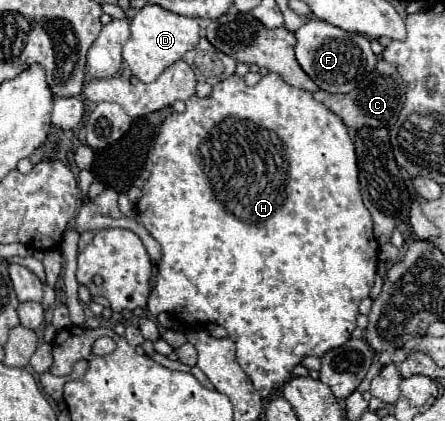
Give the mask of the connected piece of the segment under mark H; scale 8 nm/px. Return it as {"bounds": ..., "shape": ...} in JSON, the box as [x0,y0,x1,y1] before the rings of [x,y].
{"bounds":[137,72,377,398],"shape":[[[269,72],[255,86],[247,86],[245,80],[237,74],[225,78],[223,82],[213,86],[209,98],[193,96],[187,102],[185,112],[169,114],[161,128],[159,136],[147,156],[145,168],[149,170],[149,178],[143,186],[143,196],[137,202],[137,216],[141,224],[151,232],[151,236],[163,248],[163,260],[157,270],[155,288],[147,300],[147,310],[151,316],[159,316],[161,312],[169,312],[171,316],[186,320],[186,315],[197,324],[217,322],[229,332],[229,338],[237,346],[237,362],[251,378],[253,386],[265,398],[273,388],[285,384],[291,378],[291,370],[305,356],[321,356],[325,350],[337,348],[345,344],[355,330],[357,306],[363,298],[369,296],[375,270],[377,270],[377,240],[373,236],[373,222],[369,210],[365,208],[359,192],[359,168],[355,156],[355,144],[349,136],[349,128],[341,122],[337,114],[333,114],[325,104],[317,102],[311,92],[289,86],[281,80],[279,74]]]}

